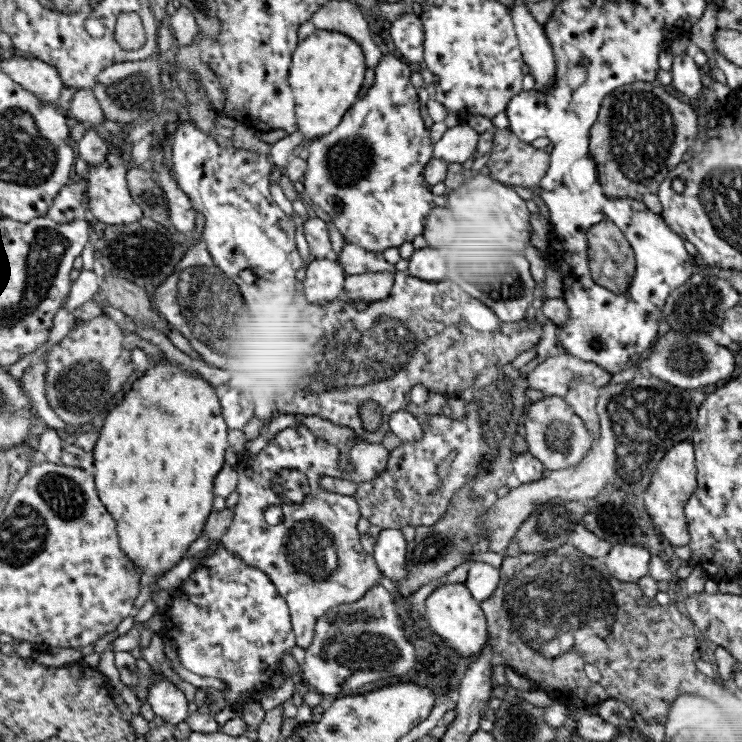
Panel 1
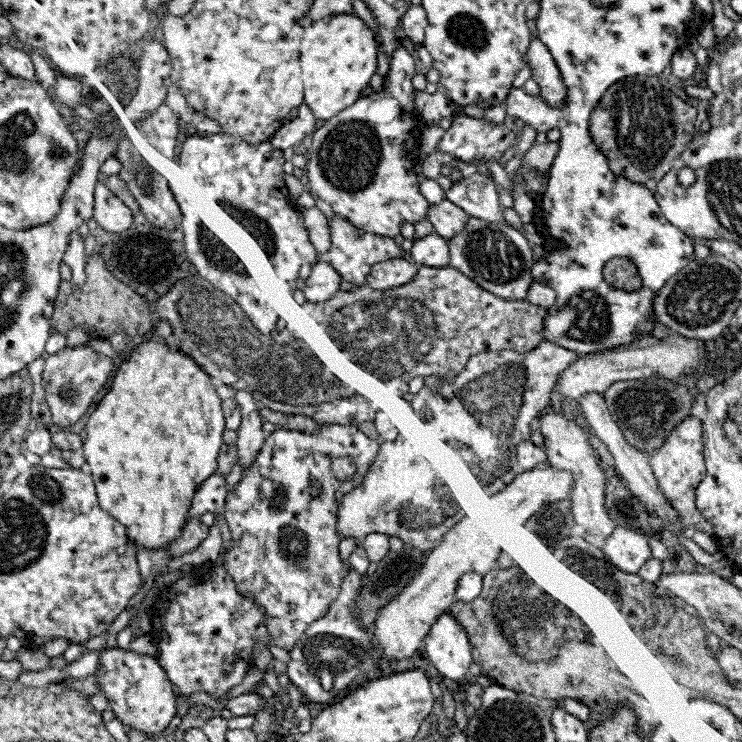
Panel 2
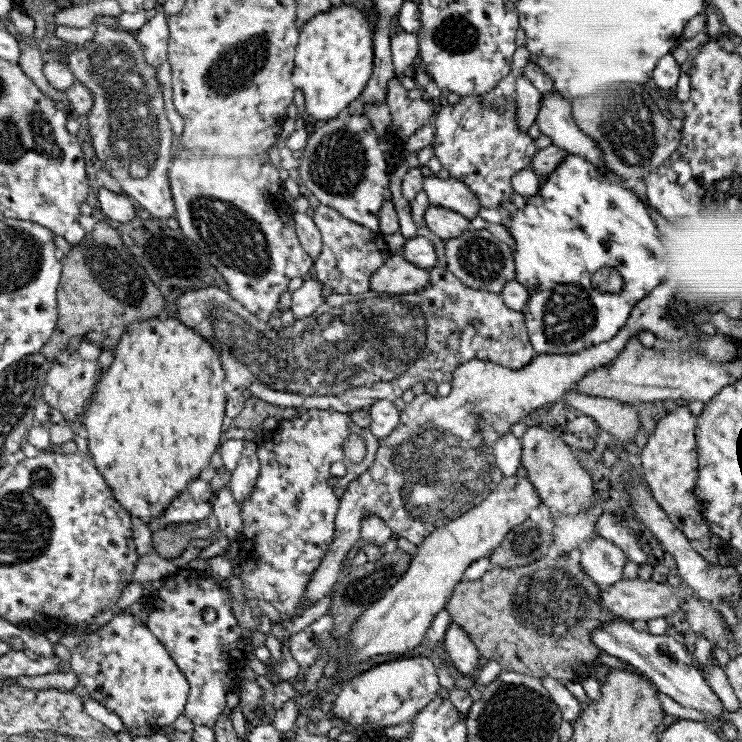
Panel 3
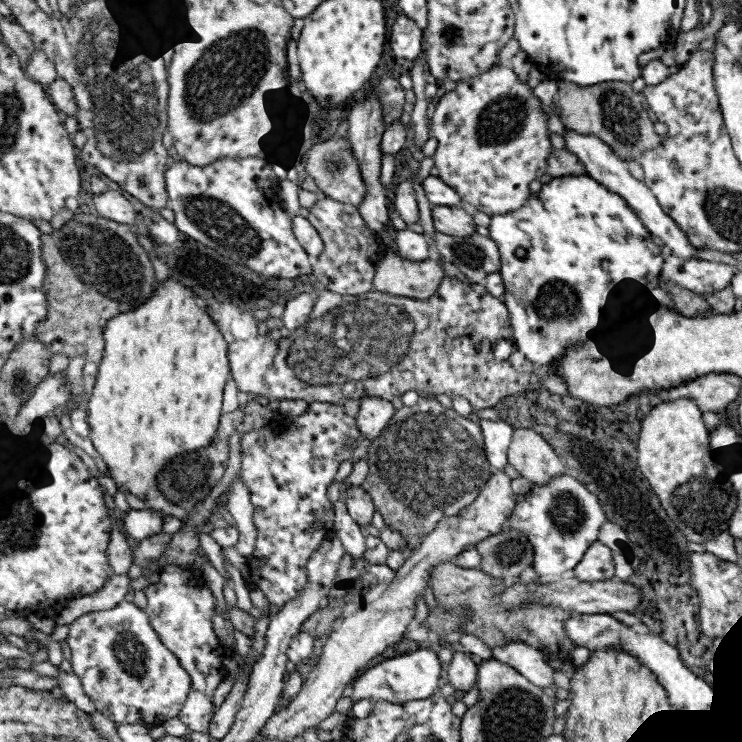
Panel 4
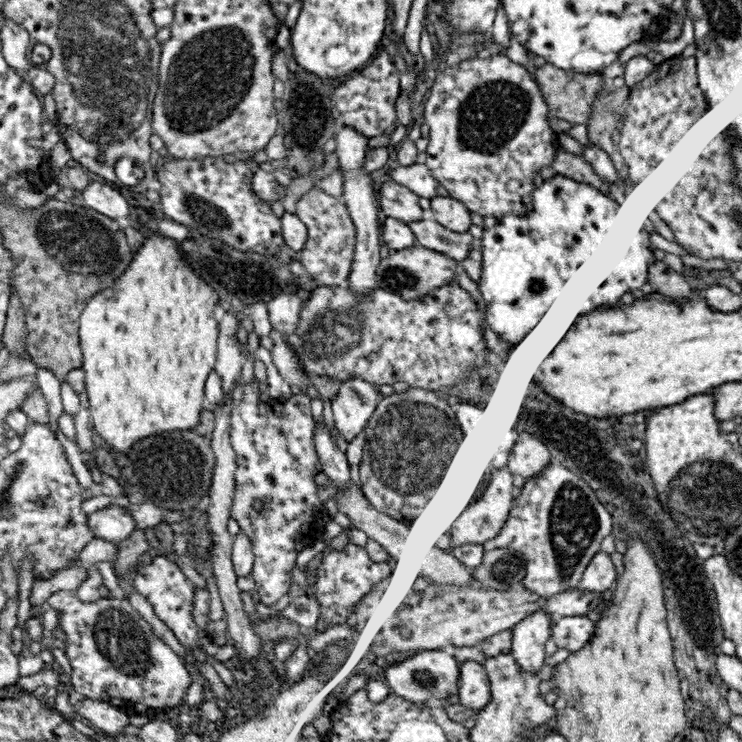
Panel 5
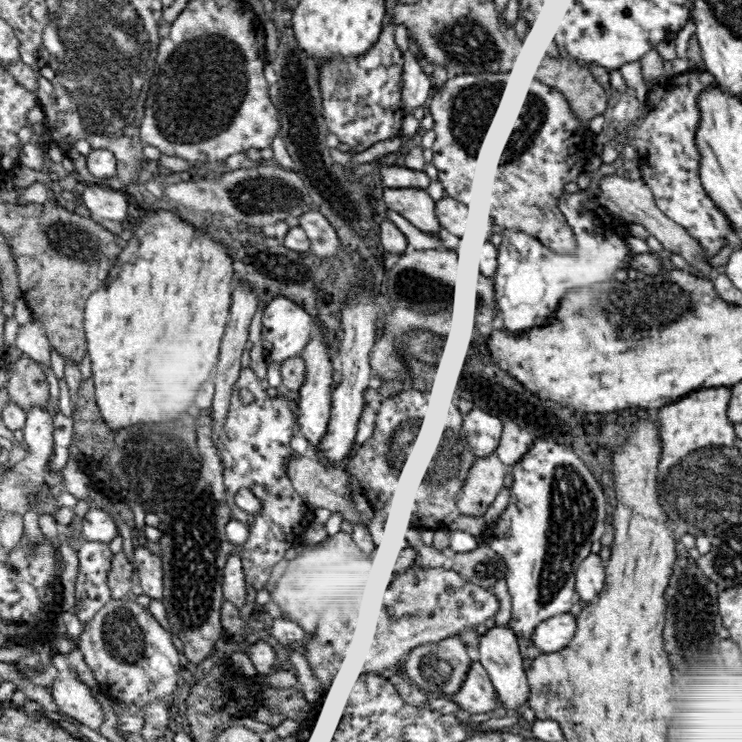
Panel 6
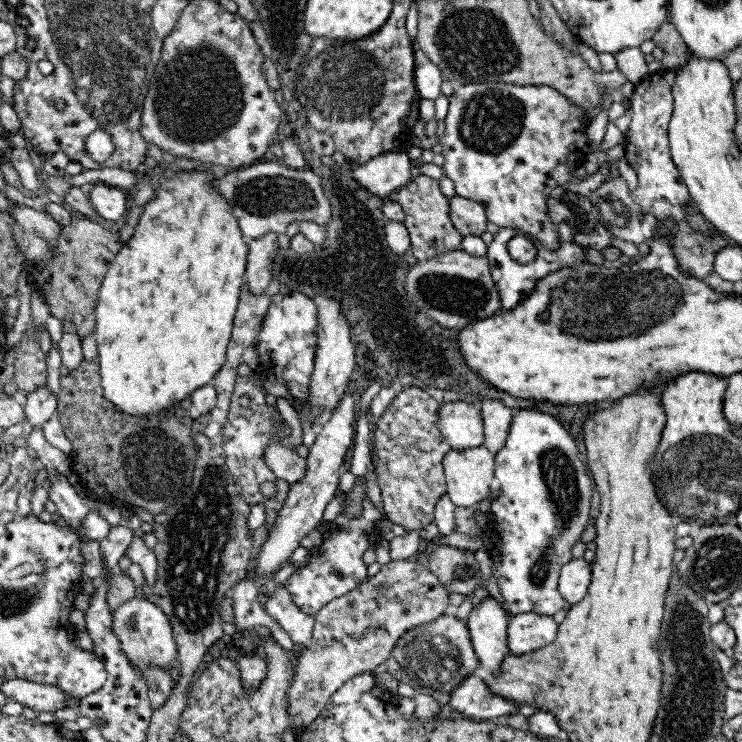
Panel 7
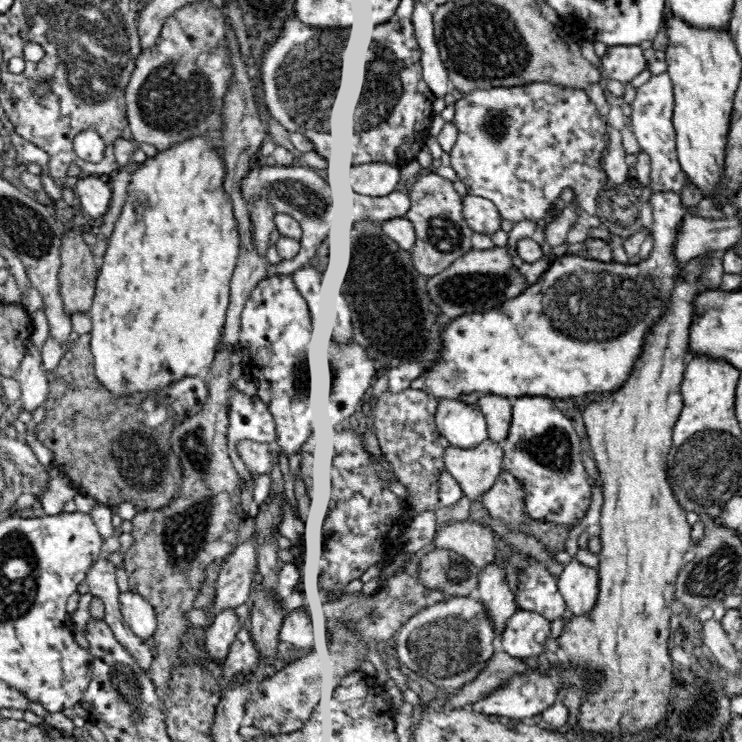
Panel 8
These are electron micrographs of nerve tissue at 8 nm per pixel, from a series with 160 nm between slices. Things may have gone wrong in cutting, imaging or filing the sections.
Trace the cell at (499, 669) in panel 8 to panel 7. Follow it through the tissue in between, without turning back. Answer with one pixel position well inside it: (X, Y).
(601, 677)

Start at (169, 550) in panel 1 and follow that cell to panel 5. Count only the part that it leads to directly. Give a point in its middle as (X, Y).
(148, 341)

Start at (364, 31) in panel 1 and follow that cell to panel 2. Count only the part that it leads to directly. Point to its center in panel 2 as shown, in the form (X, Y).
(332, 0)

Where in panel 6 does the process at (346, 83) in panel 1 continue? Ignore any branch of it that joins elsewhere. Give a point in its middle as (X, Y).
(340, 14)

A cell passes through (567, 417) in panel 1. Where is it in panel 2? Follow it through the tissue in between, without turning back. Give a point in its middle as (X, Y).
(566, 446)

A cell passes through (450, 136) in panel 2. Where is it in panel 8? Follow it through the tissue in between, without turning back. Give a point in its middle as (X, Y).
(518, 146)

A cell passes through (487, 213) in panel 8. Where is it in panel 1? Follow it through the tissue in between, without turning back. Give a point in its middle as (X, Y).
(440, 225)

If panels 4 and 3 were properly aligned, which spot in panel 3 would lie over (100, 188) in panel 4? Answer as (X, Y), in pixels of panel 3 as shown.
(100, 188)

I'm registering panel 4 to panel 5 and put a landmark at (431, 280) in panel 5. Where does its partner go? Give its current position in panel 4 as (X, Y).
(441, 287)

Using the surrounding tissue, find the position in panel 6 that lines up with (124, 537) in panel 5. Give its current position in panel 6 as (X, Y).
(126, 541)

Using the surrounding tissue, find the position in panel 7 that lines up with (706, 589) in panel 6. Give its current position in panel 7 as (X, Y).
(701, 587)

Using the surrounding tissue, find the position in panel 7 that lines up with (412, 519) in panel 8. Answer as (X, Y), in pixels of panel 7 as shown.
(404, 519)

